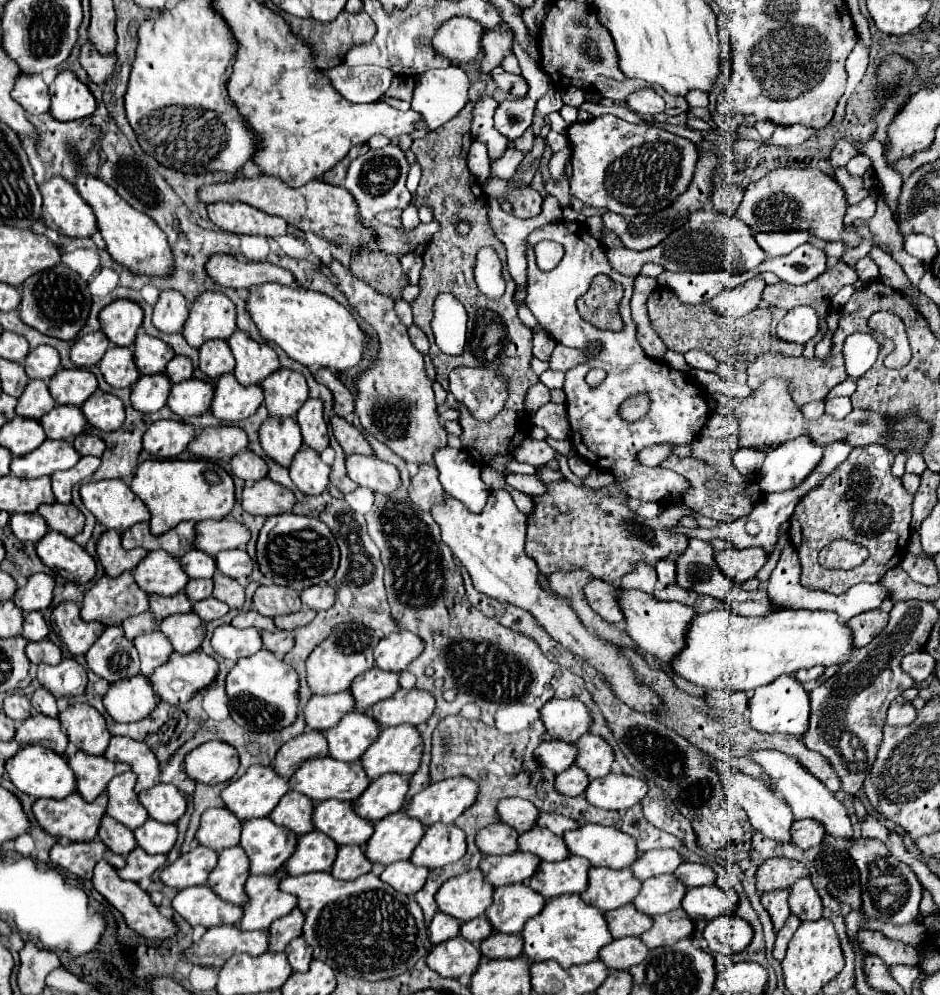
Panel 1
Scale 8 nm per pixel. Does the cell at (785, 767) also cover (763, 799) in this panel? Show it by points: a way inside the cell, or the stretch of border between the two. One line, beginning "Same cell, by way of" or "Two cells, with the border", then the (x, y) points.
Two cells, with the border (774, 792), (777, 796), (780, 796), (784, 801), (786, 801), (786, 803), (791, 807), (795, 820)

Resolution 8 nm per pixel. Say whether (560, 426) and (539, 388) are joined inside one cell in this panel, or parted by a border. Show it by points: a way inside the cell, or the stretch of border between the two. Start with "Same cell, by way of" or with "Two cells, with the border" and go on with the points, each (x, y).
Two cells, with the border (529, 417), (533, 416), (542, 405), (546, 405), (551, 400)

